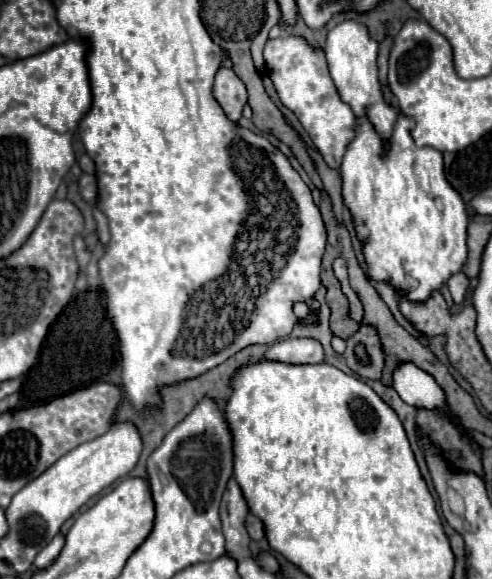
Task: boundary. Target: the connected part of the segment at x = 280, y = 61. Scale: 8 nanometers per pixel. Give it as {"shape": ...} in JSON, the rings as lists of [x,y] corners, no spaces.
{"shape":[[[281,36],[267,40],[263,56],[281,102],[299,118],[327,166],[339,168],[347,146],[355,140],[355,116],[337,94],[323,50],[313,50],[301,36]]]}

